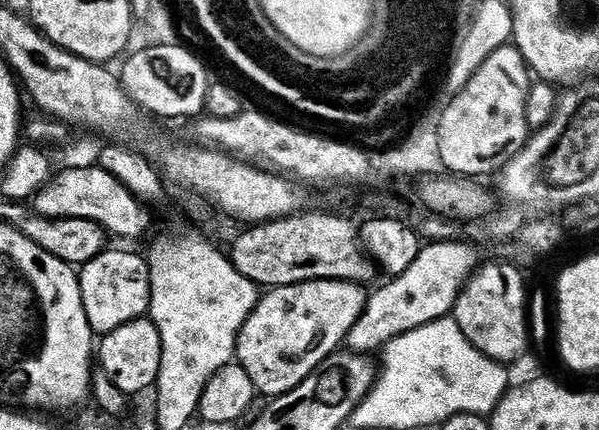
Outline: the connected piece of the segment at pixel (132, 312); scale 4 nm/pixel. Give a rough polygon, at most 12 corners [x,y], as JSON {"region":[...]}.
{"region":[[107,248],[81,267],[82,311],[101,336],[150,312],[150,265]]}

